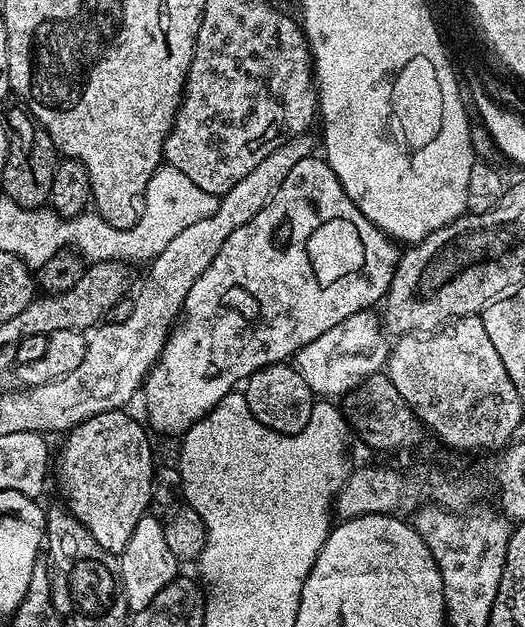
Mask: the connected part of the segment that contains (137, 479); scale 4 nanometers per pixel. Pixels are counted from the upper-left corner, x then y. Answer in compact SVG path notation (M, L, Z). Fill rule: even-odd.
M112 409L68 430L61 458L55 461L55 471L61 475L63 501L69 512L91 531L99 547L114 555L125 550L131 531L135 531L135 523L150 512L149 500L153 497L150 434L142 422L141 426L127 414Z

